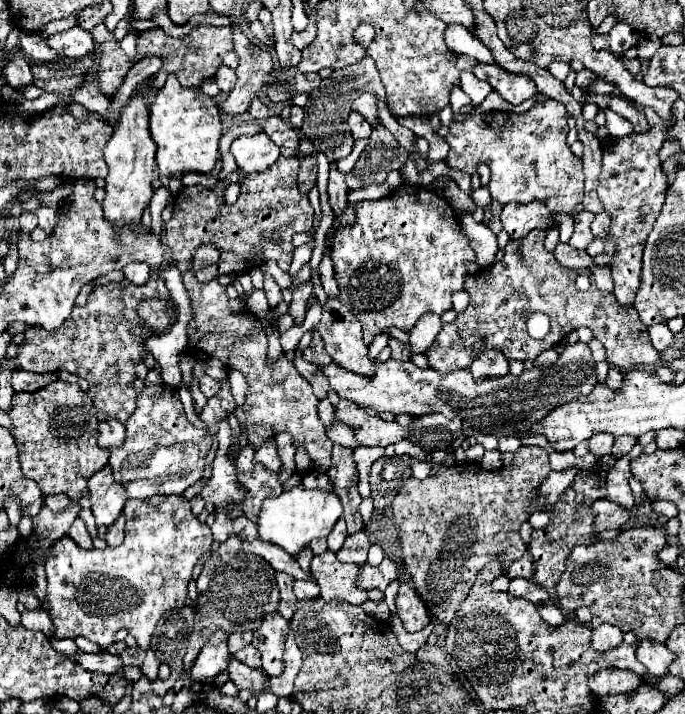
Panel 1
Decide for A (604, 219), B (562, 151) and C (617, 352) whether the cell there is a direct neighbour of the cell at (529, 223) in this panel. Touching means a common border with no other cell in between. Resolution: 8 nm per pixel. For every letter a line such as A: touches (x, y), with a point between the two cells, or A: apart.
A: apart
B: touches (531, 201)
C: touches (528, 234)

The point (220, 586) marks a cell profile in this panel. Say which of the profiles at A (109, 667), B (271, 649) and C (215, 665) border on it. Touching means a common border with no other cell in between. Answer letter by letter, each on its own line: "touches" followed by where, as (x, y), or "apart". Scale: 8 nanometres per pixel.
A: apart
B: touches (264, 618)
C: touches (204, 645)

